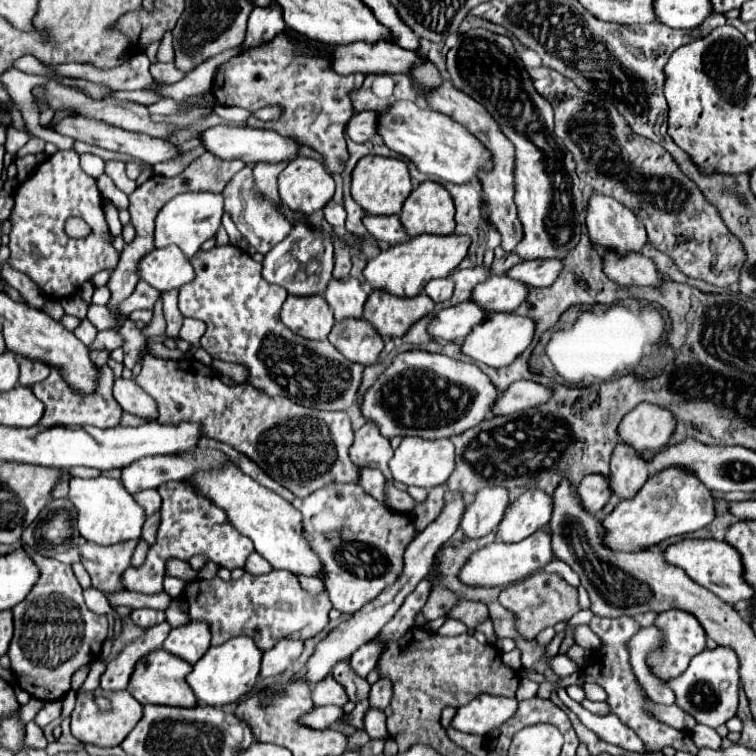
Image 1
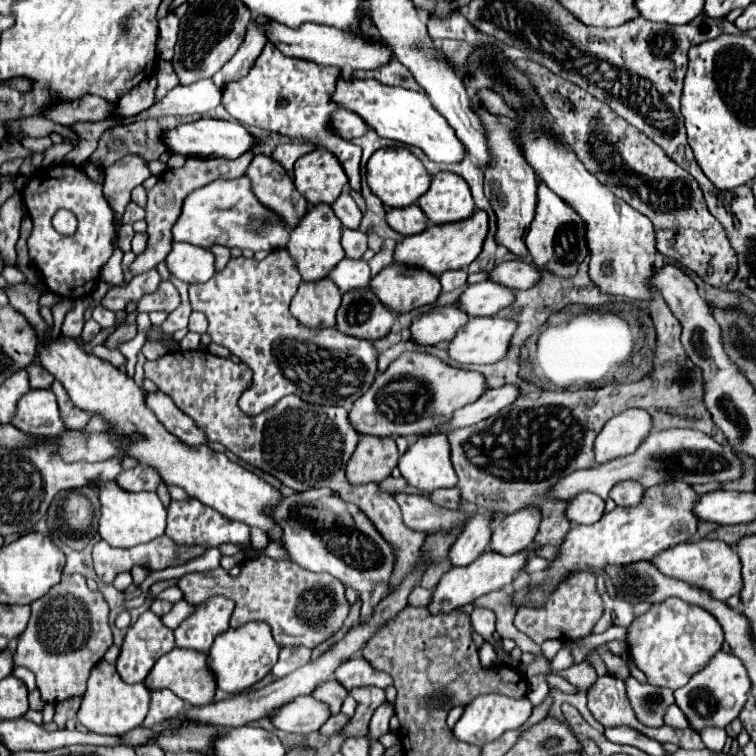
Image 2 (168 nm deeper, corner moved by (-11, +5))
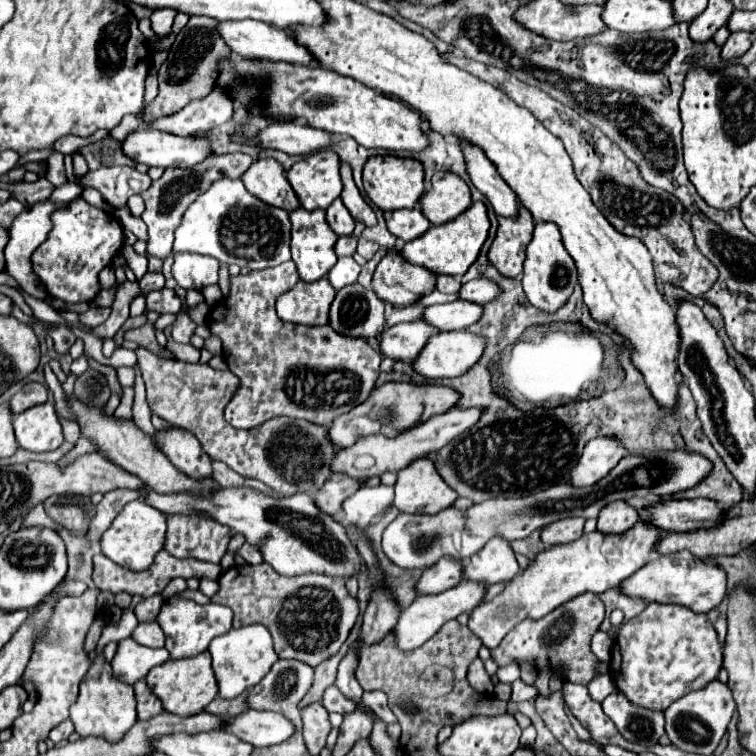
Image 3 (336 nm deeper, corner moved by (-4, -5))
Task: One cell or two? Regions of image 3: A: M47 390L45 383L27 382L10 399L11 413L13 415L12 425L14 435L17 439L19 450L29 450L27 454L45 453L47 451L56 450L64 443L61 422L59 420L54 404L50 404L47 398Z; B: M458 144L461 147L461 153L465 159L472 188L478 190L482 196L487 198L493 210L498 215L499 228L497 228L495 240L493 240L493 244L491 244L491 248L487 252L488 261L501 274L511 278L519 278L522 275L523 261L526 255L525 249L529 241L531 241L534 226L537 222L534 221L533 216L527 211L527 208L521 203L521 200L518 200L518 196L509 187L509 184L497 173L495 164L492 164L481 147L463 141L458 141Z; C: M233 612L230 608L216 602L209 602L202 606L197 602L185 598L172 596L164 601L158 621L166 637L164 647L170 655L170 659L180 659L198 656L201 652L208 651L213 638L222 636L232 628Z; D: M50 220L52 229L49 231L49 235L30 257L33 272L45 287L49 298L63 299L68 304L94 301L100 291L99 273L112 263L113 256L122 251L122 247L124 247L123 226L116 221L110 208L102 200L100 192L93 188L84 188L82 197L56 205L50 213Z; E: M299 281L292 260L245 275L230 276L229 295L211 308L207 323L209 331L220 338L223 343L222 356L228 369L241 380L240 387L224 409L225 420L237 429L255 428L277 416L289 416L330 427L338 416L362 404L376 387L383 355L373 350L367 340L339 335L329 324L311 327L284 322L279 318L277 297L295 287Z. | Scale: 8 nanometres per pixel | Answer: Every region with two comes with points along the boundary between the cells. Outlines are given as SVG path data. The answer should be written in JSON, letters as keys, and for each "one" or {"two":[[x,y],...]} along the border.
{"A":{"two":[[46,402],[34,404],[14,414]]},"B":{"two":[[517,198],[517,210],[512,215],[498,215]]},"C":"one","D":{"two":[[82,196],[92,205],[109,211]]},"E":"one"}

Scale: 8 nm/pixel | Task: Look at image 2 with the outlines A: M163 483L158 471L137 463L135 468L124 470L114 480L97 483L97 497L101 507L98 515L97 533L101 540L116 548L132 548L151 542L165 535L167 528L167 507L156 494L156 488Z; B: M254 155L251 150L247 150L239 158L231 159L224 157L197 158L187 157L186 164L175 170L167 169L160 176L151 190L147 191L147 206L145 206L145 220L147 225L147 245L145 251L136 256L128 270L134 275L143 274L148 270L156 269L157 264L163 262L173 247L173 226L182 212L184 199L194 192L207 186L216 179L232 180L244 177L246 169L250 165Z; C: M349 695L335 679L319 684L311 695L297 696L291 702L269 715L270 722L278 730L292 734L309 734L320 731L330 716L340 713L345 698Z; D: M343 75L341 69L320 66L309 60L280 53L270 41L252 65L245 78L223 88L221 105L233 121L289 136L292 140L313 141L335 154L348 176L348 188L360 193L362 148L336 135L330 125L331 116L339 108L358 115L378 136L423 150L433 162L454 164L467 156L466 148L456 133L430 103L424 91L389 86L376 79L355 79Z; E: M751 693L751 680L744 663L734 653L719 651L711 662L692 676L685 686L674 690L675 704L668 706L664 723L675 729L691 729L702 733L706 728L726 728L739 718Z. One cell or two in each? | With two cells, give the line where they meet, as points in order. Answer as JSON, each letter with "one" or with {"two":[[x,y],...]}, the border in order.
{"A":{"two":[[114,480],[121,489],[154,491]]},"B":"one","C":{"two":[[310,695],[323,702],[327,706],[330,715]]},"D":{"two":[[343,75],[335,84],[330,97],[339,107]]},"E":{"two":[[675,704],[687,720],[689,728]]}}

